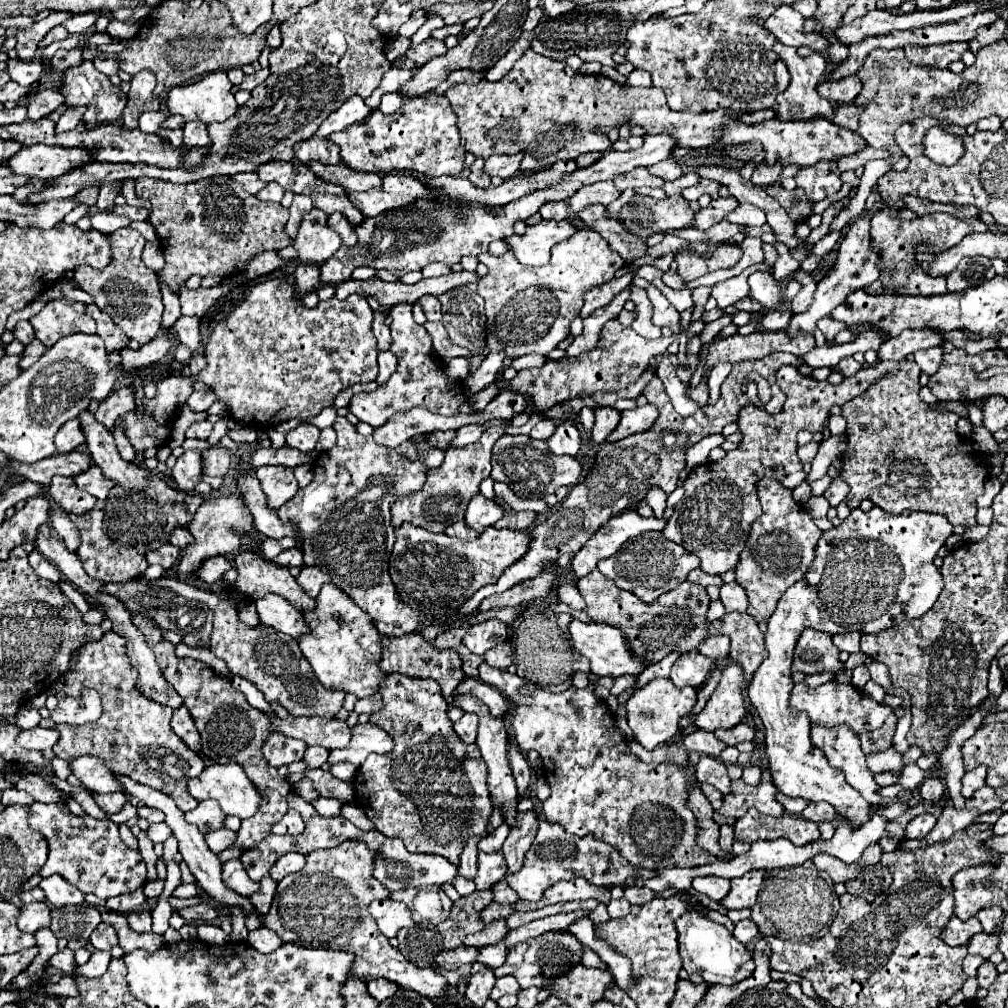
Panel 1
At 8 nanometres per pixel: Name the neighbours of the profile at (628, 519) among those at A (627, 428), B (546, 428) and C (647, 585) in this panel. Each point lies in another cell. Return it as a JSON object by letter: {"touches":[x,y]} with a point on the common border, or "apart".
{"A":"apart","B":"apart","C":{"touches":[624,542]}}

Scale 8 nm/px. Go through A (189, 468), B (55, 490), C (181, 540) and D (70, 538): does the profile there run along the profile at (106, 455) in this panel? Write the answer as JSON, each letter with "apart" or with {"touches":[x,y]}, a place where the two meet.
{"A":{"touches":[185,490]},"B":{"touches":[85,512]},"C":{"touches":[173,530]},"D":{"touches":[77,529]}}

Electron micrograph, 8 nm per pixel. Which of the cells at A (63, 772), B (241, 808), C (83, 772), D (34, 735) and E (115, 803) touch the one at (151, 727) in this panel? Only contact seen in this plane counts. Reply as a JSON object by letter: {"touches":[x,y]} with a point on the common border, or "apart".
{"A":{"touches":[62,758]},"B":{"touches":[187,786]},"C":{"touches":[100,758]},"D":{"touches":[56,730]},"E":"apart"}

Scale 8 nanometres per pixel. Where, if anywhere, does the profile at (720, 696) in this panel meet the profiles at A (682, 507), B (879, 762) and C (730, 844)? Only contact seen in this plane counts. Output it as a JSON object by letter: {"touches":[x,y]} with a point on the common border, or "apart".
{"A":"apart","B":"apart","C":"apart"}

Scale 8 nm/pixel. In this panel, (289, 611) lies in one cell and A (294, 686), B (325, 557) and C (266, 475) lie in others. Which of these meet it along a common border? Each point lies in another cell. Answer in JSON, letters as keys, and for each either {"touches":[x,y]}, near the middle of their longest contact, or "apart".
{"A":{"touches":[279,631]},"B":"apart","C":"apart"}

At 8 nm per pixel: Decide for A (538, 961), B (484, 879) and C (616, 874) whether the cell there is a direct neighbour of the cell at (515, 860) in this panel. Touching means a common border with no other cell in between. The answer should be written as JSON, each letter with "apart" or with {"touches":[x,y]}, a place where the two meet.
{"A":"apart","B":{"touches":[505,861]},"C":{"touches":[527,850]}}

